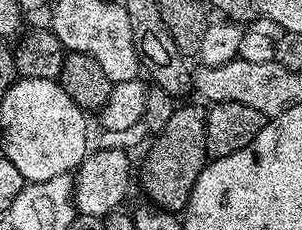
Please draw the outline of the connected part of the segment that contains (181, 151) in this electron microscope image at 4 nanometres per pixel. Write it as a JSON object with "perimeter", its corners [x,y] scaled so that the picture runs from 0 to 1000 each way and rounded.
{"perimeter":[[[589,452],[553,522],[546,561],[517,583],[520,617],[493,648],[480,683],[480,722],[467,735],[467,804],[497,878],[523,909],[596,930],[632,865],[632,830],[679,739],[692,661],[685,657],[682,478],[652,457]]]}

